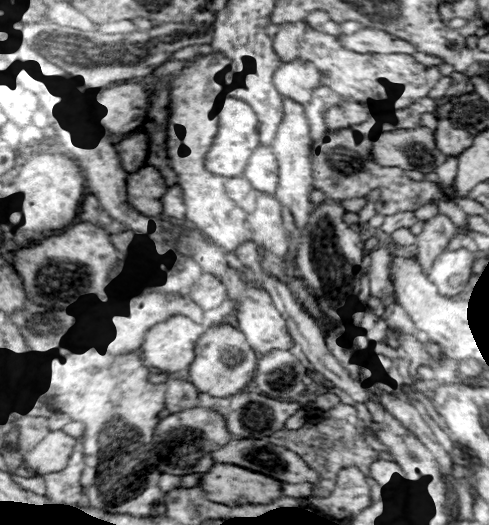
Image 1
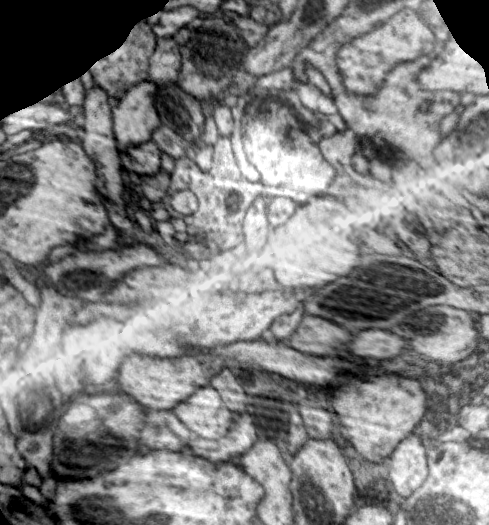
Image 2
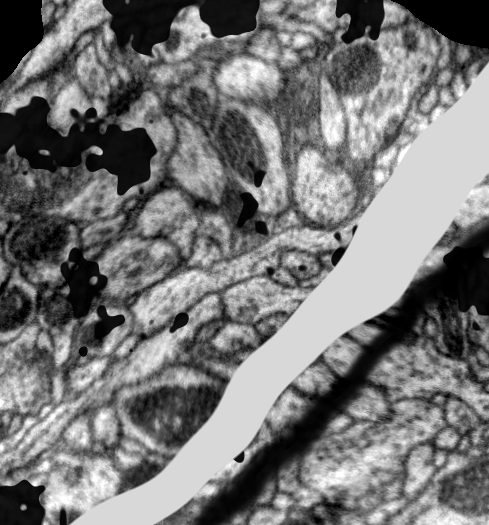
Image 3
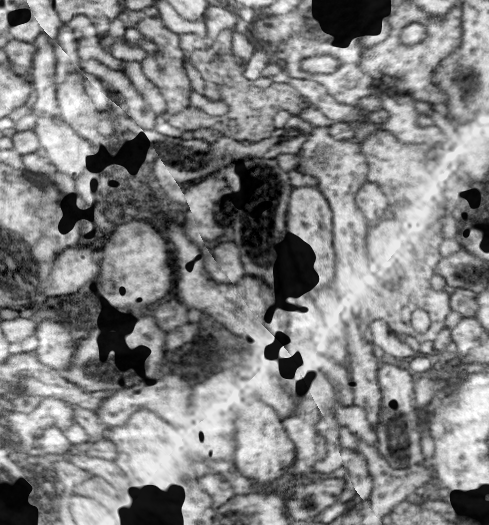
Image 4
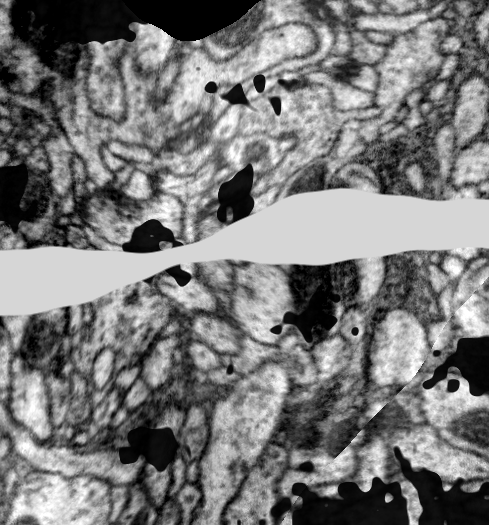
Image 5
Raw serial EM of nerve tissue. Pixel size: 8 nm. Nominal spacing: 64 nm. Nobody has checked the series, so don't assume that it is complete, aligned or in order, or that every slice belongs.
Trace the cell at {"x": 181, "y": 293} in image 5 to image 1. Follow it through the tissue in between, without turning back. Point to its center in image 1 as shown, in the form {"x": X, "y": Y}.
{"x": 348, "y": 114}

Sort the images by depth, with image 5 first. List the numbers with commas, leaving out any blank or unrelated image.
5, 2, 4, 3, 1

